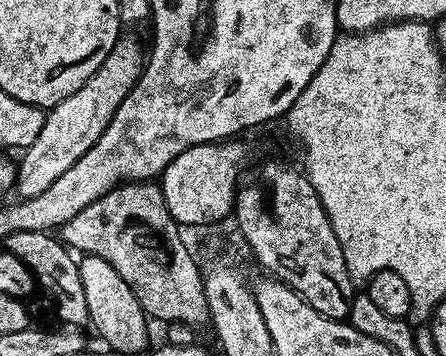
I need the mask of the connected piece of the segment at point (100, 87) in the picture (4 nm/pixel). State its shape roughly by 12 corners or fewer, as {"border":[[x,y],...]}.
{"border":[[120,38],[93,78],[46,113],[17,192],[49,190],[101,138],[145,52]]}

